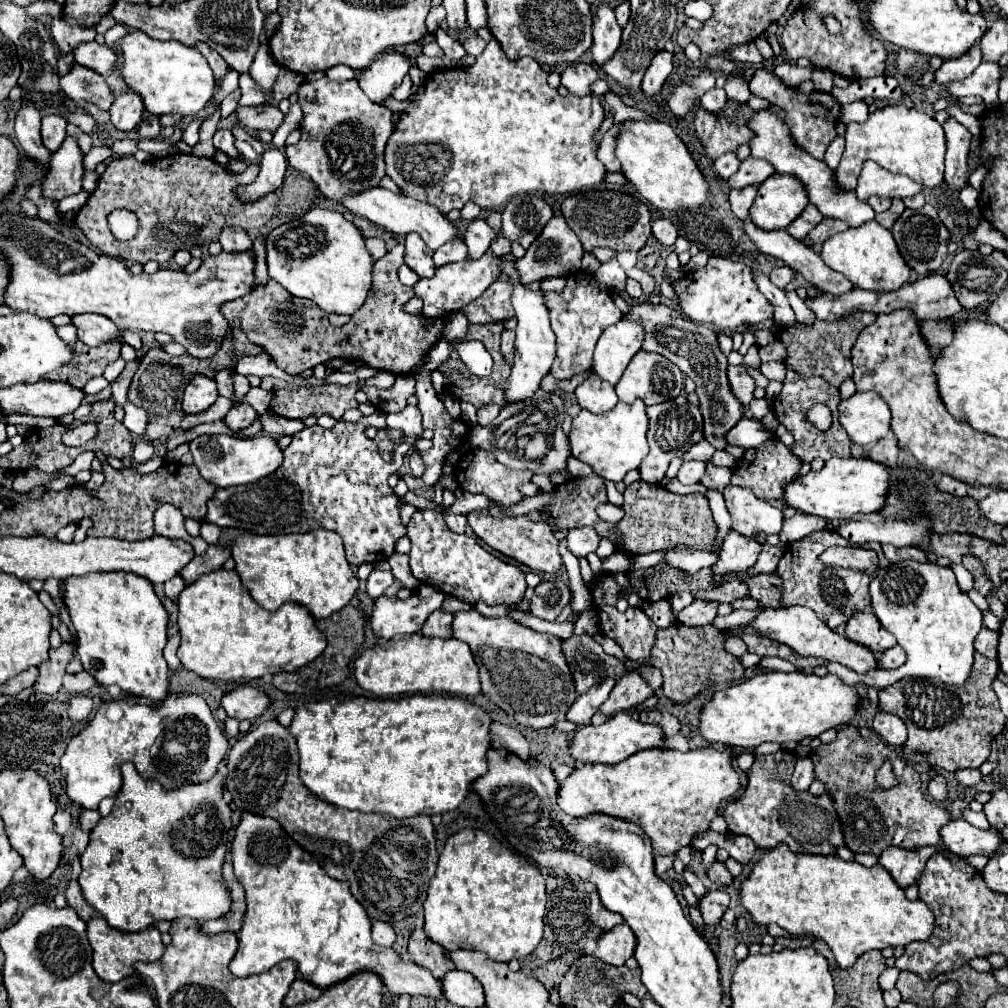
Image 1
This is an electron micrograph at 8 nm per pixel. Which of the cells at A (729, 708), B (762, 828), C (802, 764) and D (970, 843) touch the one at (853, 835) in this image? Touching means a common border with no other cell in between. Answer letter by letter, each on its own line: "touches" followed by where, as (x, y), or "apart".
A: touches (843, 723)
B: touches (837, 816)
C: touches (813, 766)
D: touches (942, 838)

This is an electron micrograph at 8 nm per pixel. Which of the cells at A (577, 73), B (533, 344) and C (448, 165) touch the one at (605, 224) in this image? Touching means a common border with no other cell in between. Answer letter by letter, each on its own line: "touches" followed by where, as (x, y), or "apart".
A: apart
B: apart
C: touches (582, 191)

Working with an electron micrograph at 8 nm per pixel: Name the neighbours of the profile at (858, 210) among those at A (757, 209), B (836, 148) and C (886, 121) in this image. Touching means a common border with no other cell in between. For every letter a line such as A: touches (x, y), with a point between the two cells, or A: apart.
A: touches (799, 180)
B: touches (828, 165)
C: touches (837, 183)

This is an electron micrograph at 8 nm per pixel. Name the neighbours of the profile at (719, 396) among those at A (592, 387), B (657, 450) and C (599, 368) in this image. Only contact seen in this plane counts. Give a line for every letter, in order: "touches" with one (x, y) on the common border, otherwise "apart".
A: apart
B: touches (703, 421)
C: touches (641, 328)

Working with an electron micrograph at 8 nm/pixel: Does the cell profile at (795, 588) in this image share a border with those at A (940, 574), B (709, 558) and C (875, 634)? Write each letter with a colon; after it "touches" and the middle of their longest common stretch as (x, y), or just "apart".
A: touches (869, 594)
B: apart
C: touches (857, 611)

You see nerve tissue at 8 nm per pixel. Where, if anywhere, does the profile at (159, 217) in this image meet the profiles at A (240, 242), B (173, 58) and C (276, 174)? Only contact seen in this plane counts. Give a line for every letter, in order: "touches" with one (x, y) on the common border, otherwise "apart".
A: touches (231, 226)
B: apart
C: touches (255, 175)

